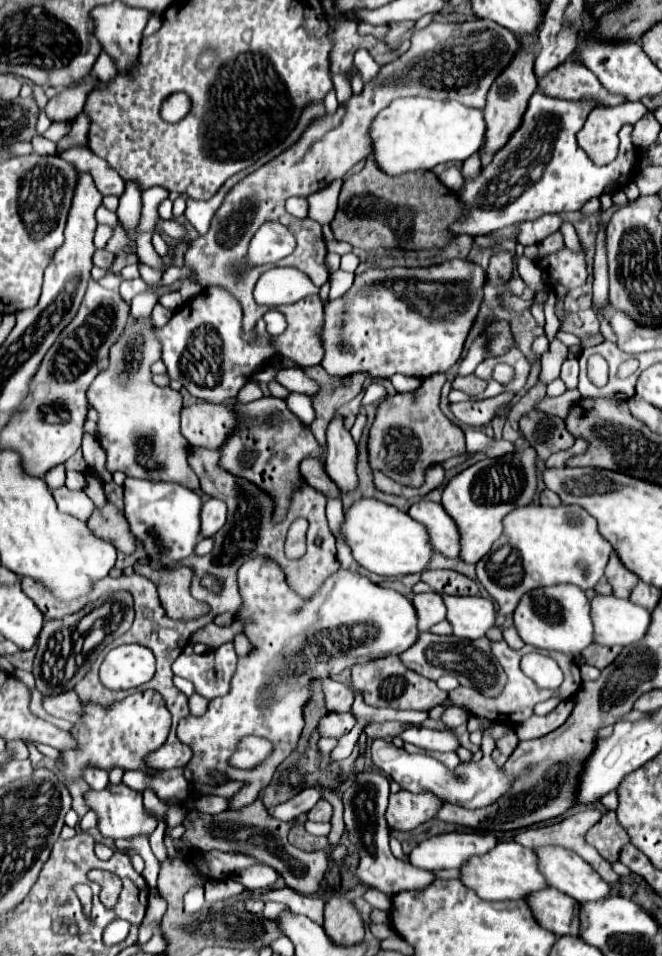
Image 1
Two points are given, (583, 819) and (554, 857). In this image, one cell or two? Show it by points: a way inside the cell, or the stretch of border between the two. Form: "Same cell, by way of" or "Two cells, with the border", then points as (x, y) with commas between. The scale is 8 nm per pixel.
Two cells, with the border (534, 849), (544, 846), (559, 846), (572, 850), (579, 857), (582, 857), (583, 861), (590, 864), (609, 884)

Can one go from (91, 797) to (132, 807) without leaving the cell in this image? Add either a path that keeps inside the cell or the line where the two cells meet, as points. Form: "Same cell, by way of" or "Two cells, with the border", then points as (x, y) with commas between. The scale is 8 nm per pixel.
Same cell, by way of (112, 802)

